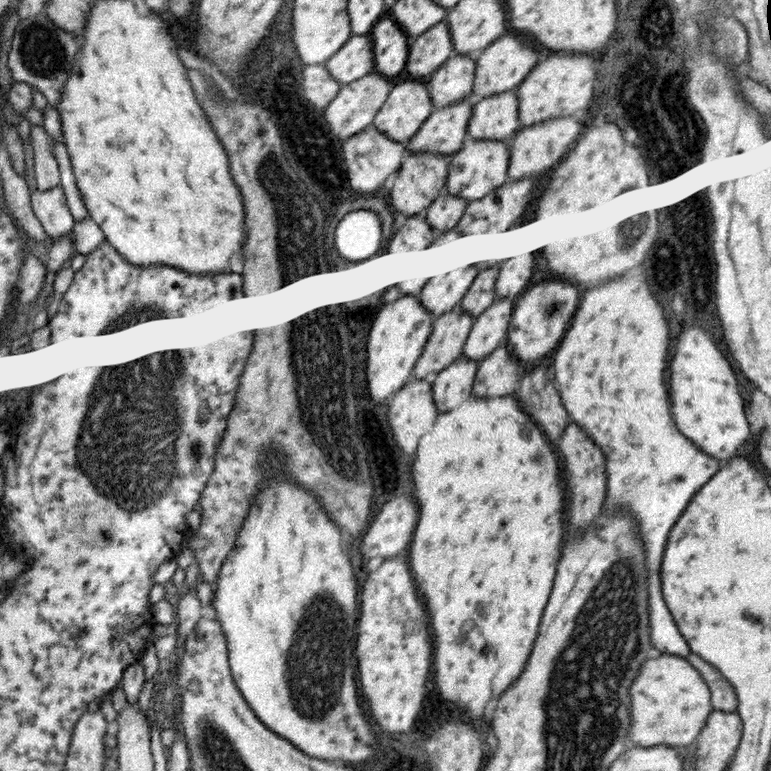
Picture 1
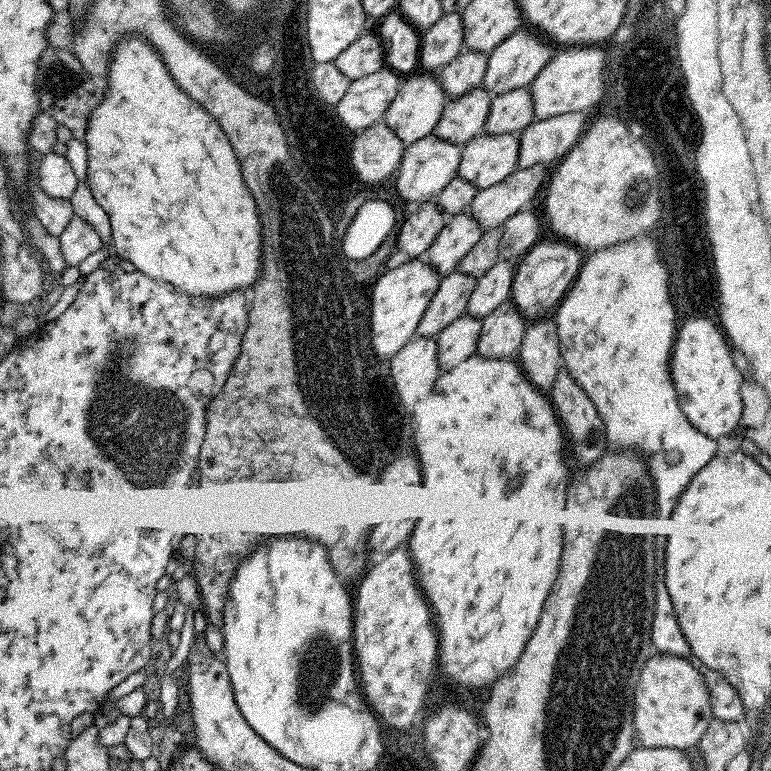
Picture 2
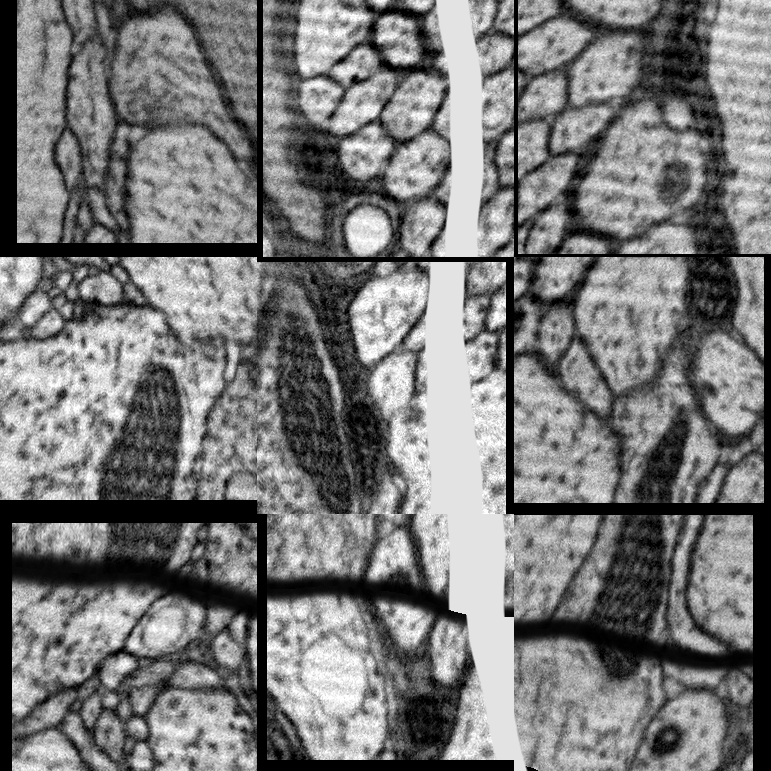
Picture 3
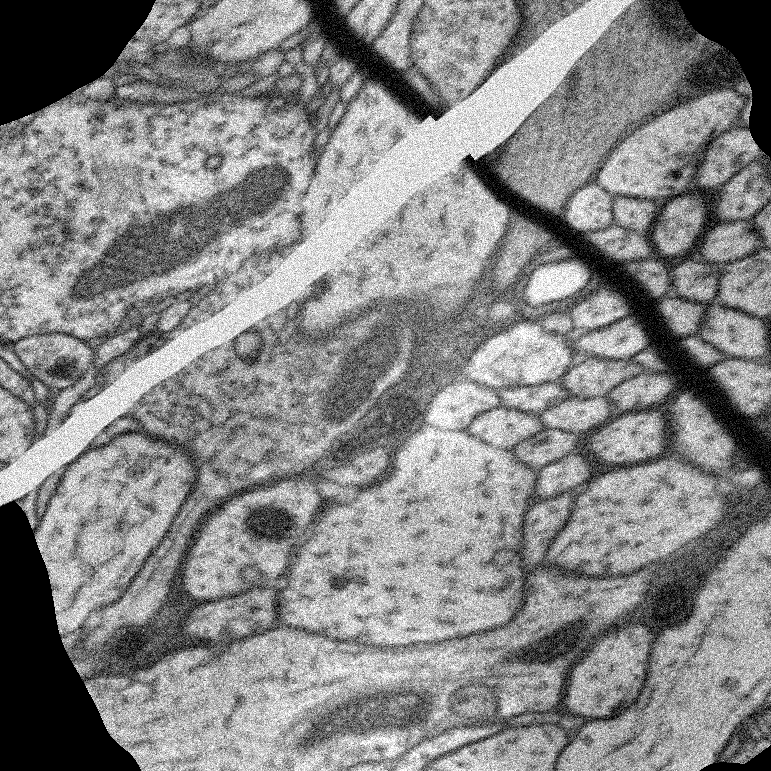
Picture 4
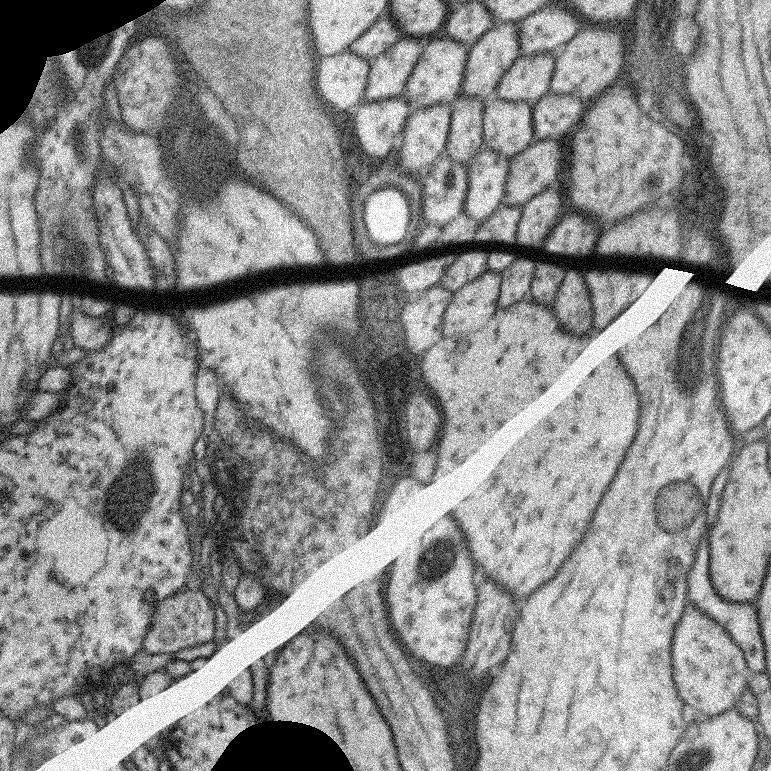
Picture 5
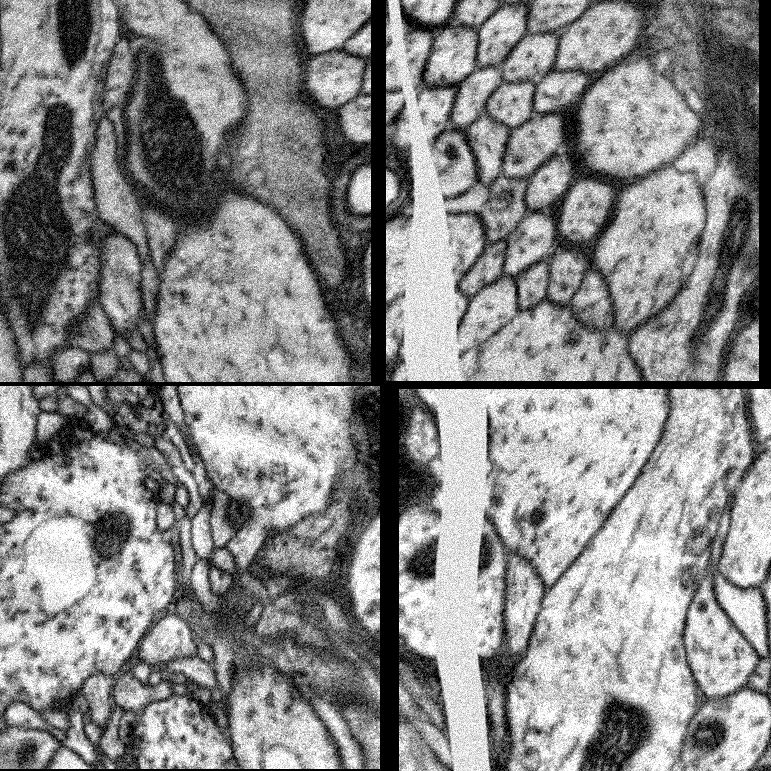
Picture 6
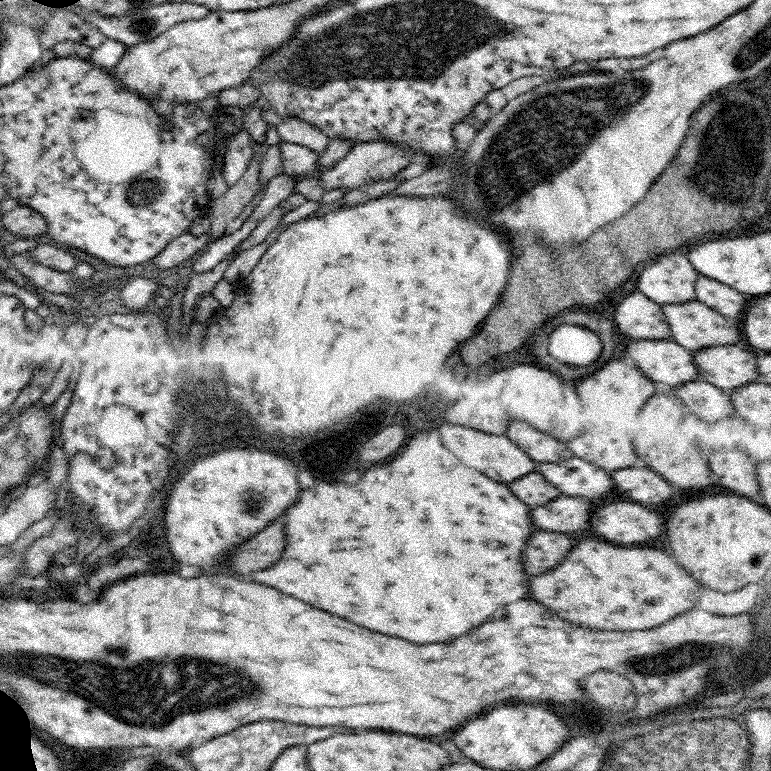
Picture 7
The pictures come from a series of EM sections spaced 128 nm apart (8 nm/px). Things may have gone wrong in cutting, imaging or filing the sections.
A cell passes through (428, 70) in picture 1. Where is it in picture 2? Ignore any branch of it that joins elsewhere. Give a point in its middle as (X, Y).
(439, 44)

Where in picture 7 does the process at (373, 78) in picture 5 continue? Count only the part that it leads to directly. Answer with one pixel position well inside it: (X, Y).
(694, 327)

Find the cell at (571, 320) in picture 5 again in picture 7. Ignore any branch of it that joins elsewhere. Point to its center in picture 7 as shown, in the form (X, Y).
(543, 550)

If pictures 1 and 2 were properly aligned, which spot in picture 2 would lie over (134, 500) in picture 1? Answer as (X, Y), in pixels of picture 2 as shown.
(129, 465)

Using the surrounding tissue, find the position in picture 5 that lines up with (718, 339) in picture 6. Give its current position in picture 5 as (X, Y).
(717, 328)

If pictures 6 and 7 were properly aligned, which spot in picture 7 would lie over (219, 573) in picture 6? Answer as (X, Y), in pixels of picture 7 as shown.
(159, 316)

